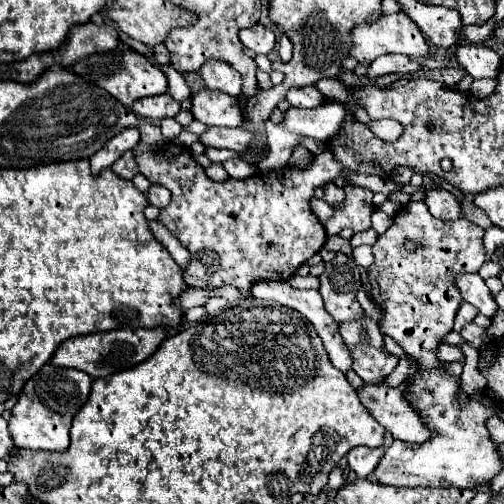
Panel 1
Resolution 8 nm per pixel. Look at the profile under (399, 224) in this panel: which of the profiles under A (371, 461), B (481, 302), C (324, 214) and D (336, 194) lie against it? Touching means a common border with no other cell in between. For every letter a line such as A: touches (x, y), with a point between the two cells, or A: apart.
A: touches (378, 462)
B: touches (457, 286)
C: apart
D: apart

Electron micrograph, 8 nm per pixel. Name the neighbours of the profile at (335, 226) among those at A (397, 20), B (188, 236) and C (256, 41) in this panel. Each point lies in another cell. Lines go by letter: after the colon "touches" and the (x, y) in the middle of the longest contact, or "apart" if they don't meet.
A: apart
B: touches (360, 185)
C: apart

